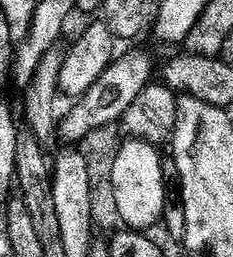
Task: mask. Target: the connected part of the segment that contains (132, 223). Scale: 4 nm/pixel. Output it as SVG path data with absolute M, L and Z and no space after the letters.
M130 137L113 156L114 168L110 177L116 189L122 223L136 232L145 232L166 211L166 171L162 168L162 155L142 137Z

